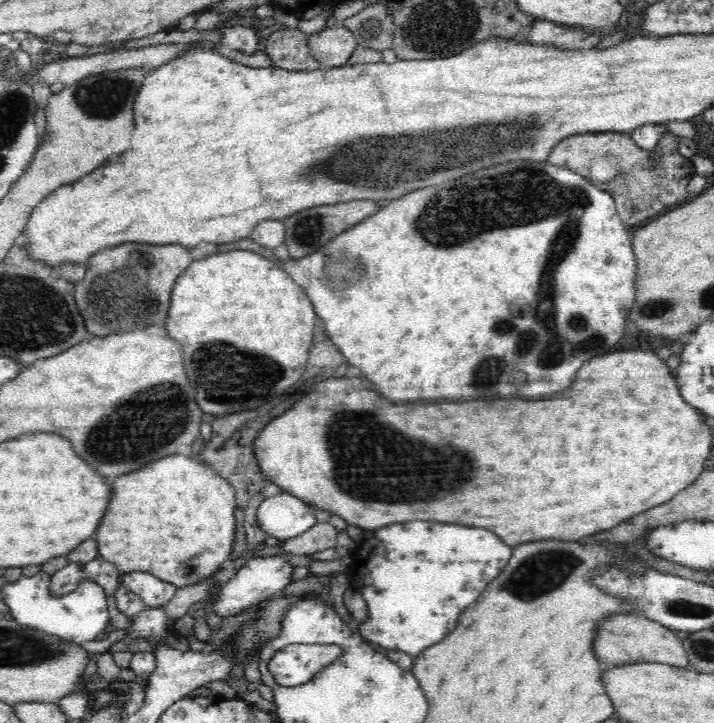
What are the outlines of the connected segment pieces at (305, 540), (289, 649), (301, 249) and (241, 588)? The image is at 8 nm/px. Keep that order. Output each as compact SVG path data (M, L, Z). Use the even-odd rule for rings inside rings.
M328 522L316 523L310 530L286 540L280 551L289 557L295 554L309 555L326 550L326 548L334 549L338 532Z
M287 644L269 662L269 671L282 687L307 684L324 666L344 656L337 644Z
M352 200L352 202L344 202L344 204L334 204L334 206L306 208L302 212L296 212L294 216L288 216L282 220L286 224L284 246L288 248L290 258L300 260L323 247L332 238L336 238L340 232L346 232L348 228L360 224L360 220L366 220L368 216L372 216L376 212L378 212L378 204L372 200ZM306 220L308 220L308 224L302 224Z
M278 554L251 558L239 570L234 570L236 572L233 577L221 588L217 599L211 603L213 611L221 619L238 616L244 610L248 610L250 606L277 596L291 583L293 569L292 565L286 561L286 557L278 557Z

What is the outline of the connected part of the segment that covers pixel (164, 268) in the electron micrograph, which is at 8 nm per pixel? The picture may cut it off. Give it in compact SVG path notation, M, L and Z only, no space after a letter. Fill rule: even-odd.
M120 244L96 252L96 256L85 263L85 277L74 284L75 301L86 320L88 332L106 336L134 332L150 324L164 326L172 288L192 262L188 249L178 244Z

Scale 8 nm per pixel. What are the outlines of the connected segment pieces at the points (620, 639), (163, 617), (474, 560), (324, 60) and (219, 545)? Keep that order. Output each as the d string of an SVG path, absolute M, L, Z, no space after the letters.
M636 612L630 616L612 616L600 626L598 638L596 638L596 656L600 658L600 664L604 664L604 670L620 664L650 664L650 662L689 668L683 640L677 637L674 631L660 623L644 615L636 616Z
M121 581L115 592L117 608L132 620L132 624L125 628L125 638L128 640L164 640L171 632L172 620L164 611L164 605L150 607L134 592L130 591Z
M416 520L408 524L392 524L373 532L370 538L366 535L360 543L359 552L366 550L366 558L361 564L354 563L349 572L351 586L362 594L368 607L368 617L359 624L359 634L386 650L399 650L414 658L424 649L444 640L456 628L460 615L476 602L486 584L502 572L512 554L510 546L484 528Z
M341 23L308 36L308 46L323 71L347 64L357 45L355 36Z
M180 453L163 456L138 472L120 476L114 482L112 504L96 532L99 556L116 566L121 574L149 572L152 576L173 584L176 588L192 586L210 579L228 563L236 532L235 490L211 466Z

